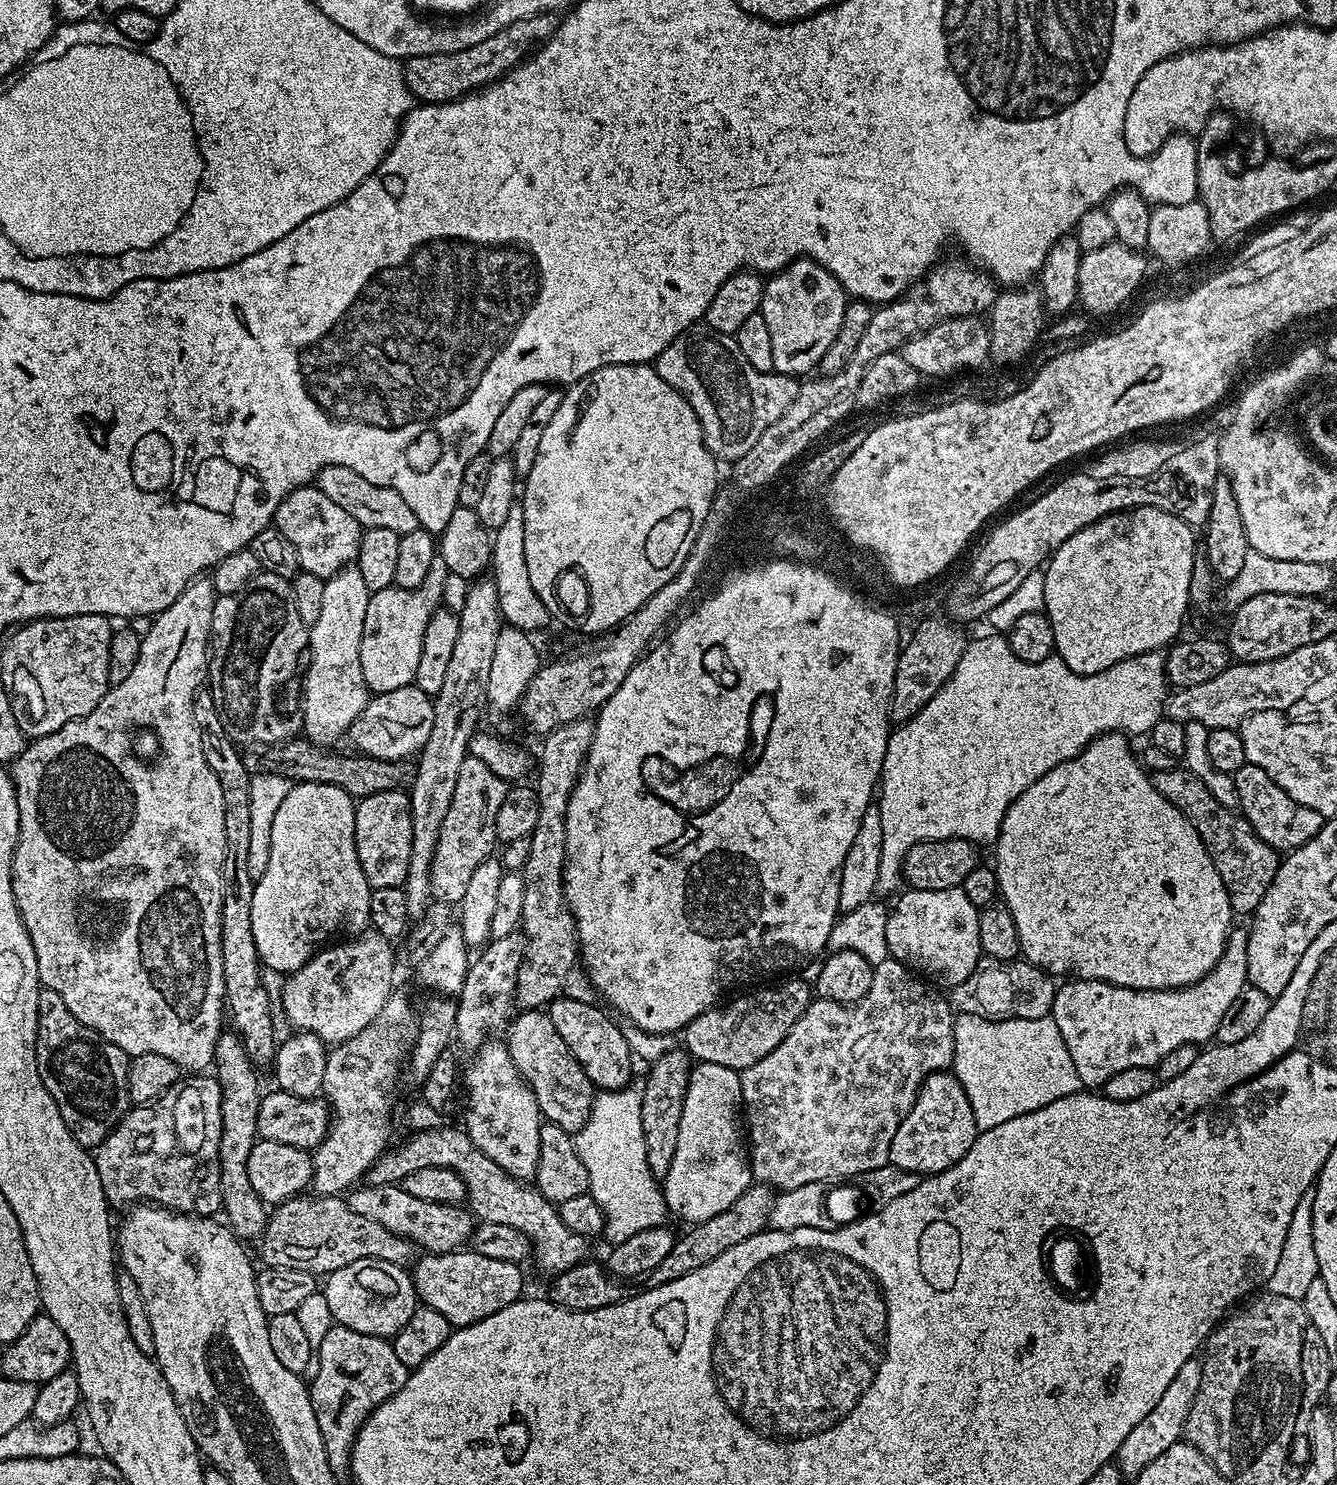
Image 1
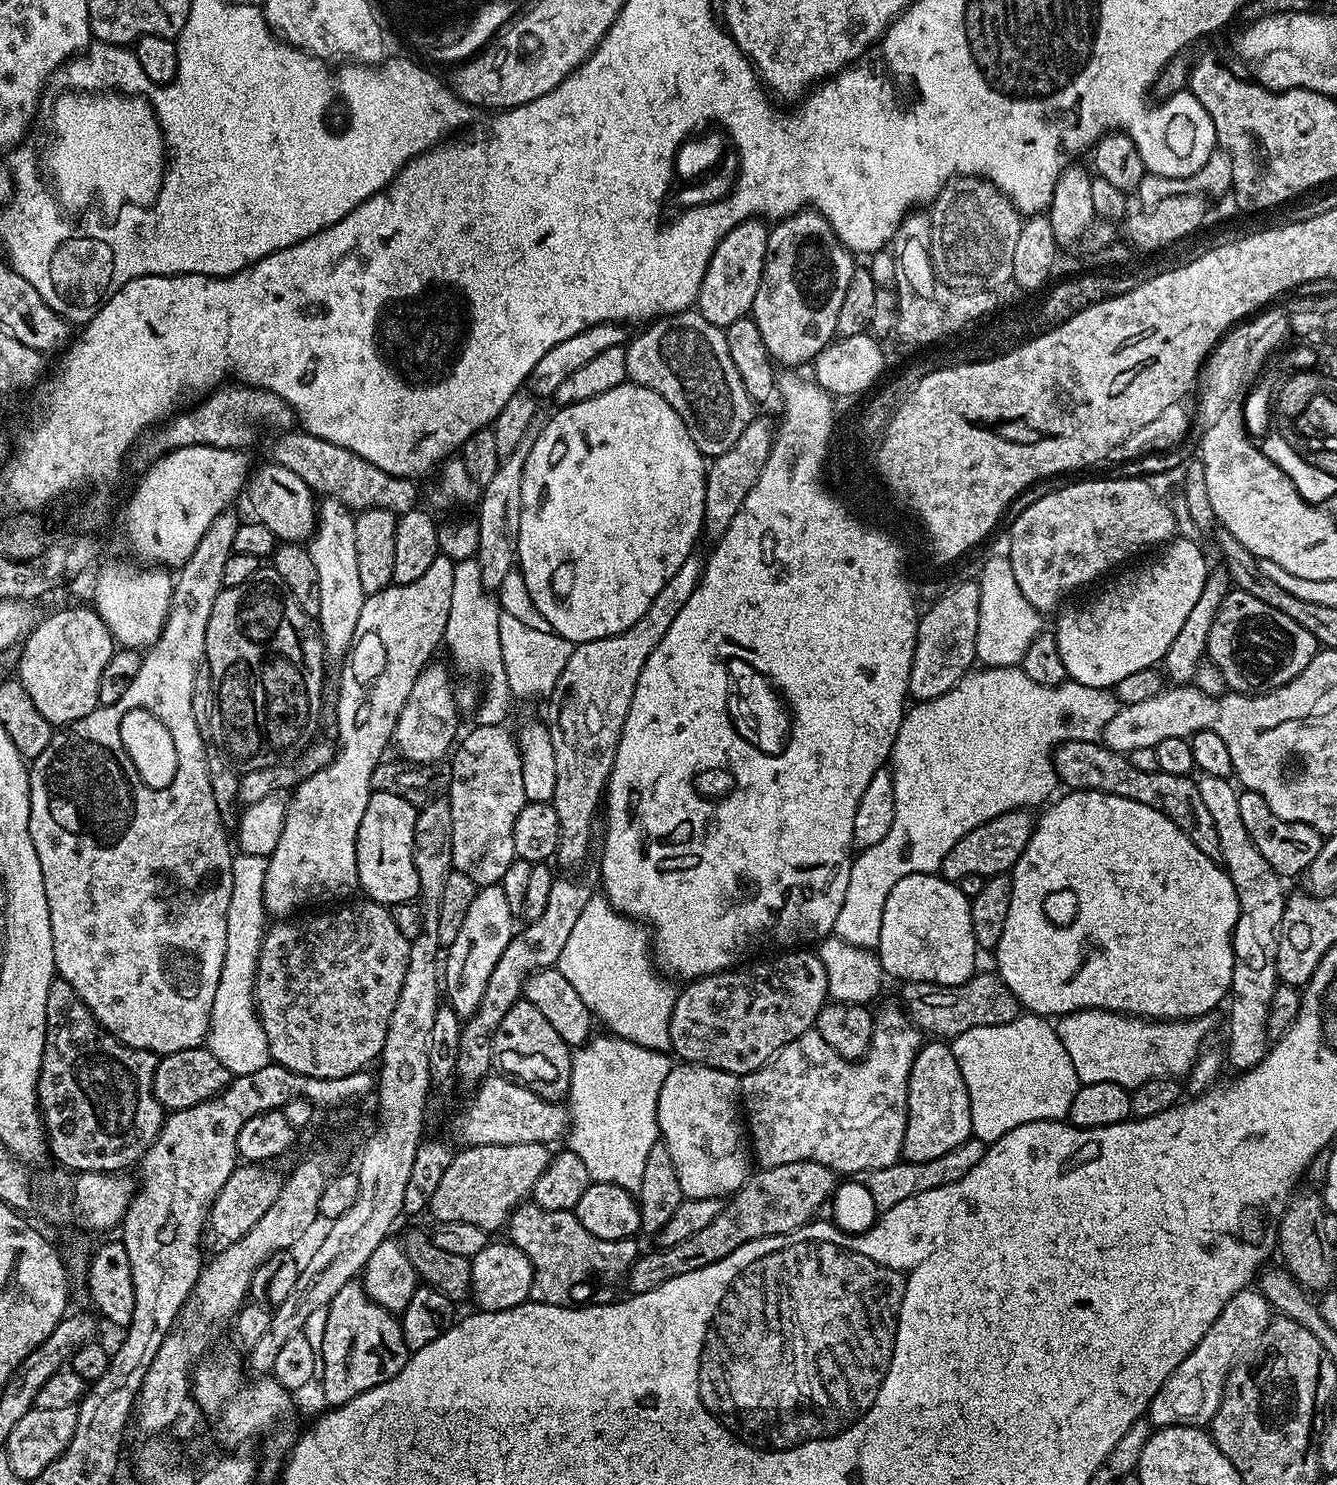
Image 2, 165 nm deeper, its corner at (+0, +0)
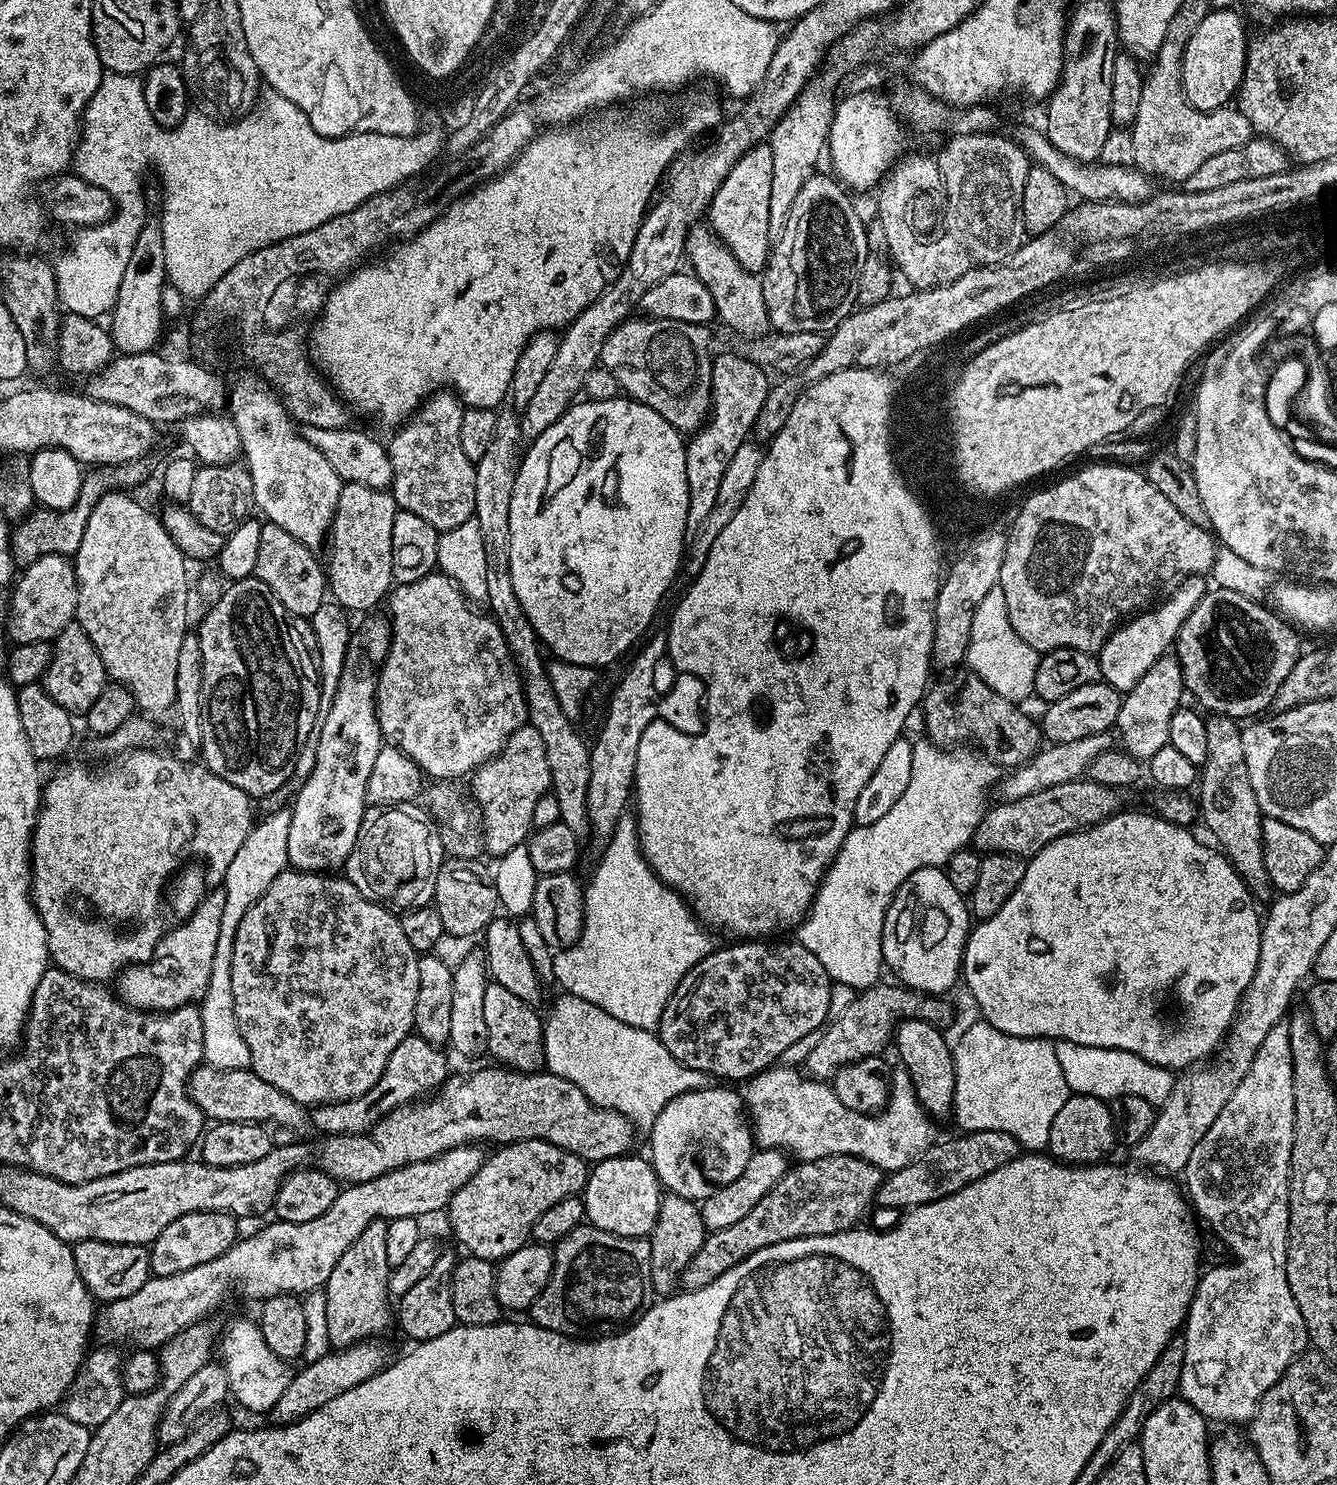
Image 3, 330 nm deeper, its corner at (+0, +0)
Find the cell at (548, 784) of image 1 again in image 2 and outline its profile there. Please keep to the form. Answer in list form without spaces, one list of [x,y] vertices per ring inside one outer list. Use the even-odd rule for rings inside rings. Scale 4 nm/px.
[[[693,554],[678,566],[678,574],[658,590],[658,598],[650,602],[650,610],[634,622],[622,634],[614,634],[610,638],[598,638],[590,642],[575,645],[573,654],[562,670],[551,695],[547,697],[548,718],[546,725],[554,746],[555,785],[550,803],[554,806],[554,814],[558,814],[558,848],[554,857],[555,863],[560,863],[564,870],[576,870],[576,867],[588,856],[588,847],[592,844],[592,823],[597,823],[598,811],[602,806],[602,797],[608,787],[608,775],[612,772],[614,758],[618,750],[618,742],[622,738],[622,726],[626,726],[626,714],[630,710],[630,702],[634,698],[634,686],[638,682],[638,674],[642,674],[642,666],[646,666],[646,658],[654,654],[654,646],[662,642],[666,630],[678,618],[678,610],[686,606],[690,594],[700,584],[704,574],[705,557]]]

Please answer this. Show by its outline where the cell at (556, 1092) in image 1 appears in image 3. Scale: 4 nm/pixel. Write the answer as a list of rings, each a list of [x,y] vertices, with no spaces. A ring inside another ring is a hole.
[[[490,982],[485,987],[483,995],[483,1017],[486,1018],[486,1034],[488,1035],[487,1055],[492,1055],[493,1061],[507,1066],[517,1072],[535,1072],[545,1067],[544,1062],[544,1020],[536,1013],[537,1009],[531,1004],[522,1002],[522,998],[510,994],[506,986]]]

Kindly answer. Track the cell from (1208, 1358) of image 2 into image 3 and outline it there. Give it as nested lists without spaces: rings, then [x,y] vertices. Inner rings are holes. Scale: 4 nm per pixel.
[[[1281,1022],[1262,1038],[1262,1046],[1258,1046],[1250,1070],[1246,1070],[1242,1082],[1238,1082],[1226,1106],[1222,1106],[1222,1114],[1218,1114],[1210,1130],[1202,1134],[1202,1142],[1194,1146],[1190,1162],[1186,1162],[1182,1173],[1183,1187],[1195,1215],[1203,1223],[1205,1220],[1213,1234],[1228,1244],[1229,1250],[1236,1255],[1233,1264],[1220,1264],[1201,1275],[1182,1329],[1186,1359],[1182,1361],[1178,1392],[1209,1422],[1251,1421],[1270,1386],[1278,1383],[1293,1360],[1309,1347],[1302,1310],[1298,1310],[1298,1302],[1294,1302],[1294,1294],[1290,1294],[1290,1282],[1286,1282],[1290,1230],[1288,1179],[1292,1173],[1290,1154],[1293,1146],[1294,1066],[1290,1030],[1287,1023]]]

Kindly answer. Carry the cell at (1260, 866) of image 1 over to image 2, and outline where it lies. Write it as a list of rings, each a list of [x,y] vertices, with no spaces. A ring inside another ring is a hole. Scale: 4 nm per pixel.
[[[1067,740],[1064,744],[1054,749],[1052,754],[1052,765],[1056,767],[1056,779],[1065,789],[1089,792],[1098,790],[1099,792],[1109,792],[1118,798],[1130,798],[1130,802],[1142,802],[1170,818],[1206,858],[1219,861],[1220,847],[1218,846],[1218,830],[1214,830],[1214,818],[1210,818],[1210,810],[1202,806],[1202,794],[1198,794],[1198,786],[1192,776],[1179,776],[1178,774],[1166,774],[1165,772],[1140,772],[1138,766],[1132,764],[1131,759],[1123,752],[1115,752],[1105,746],[1103,742],[1095,740]]]

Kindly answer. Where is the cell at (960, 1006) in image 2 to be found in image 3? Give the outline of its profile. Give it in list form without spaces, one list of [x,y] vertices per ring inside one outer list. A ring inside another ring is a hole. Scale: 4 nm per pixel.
[[[877,982],[871,988],[857,991],[854,1002],[815,1037],[816,1045],[808,1052],[806,1072],[809,1077],[828,1082],[842,1066],[881,1055],[883,1048],[893,1043],[896,1026],[902,1020],[925,1020],[937,1026],[951,1022],[952,1008],[944,1001],[947,999],[936,994],[921,995],[896,982],[884,983]]]

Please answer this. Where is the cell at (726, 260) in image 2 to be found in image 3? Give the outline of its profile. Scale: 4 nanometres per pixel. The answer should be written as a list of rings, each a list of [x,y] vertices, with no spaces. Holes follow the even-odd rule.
[[[767,142],[754,146],[738,158],[734,170],[726,174],[710,209],[711,227],[746,270],[760,274],[768,267],[768,253],[774,243],[770,230],[770,180],[774,154]]]

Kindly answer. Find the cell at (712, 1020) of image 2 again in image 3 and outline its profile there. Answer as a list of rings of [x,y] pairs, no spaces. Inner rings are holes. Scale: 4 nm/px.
[[[744,940],[732,943],[734,944],[732,946],[726,946],[724,948],[717,947],[716,949],[713,949],[710,955],[707,955],[706,958],[695,964],[678,982],[674,994],[668,1000],[668,1005],[662,1010],[662,1018],[660,1019],[660,1026],[658,1029],[660,1041],[666,1046],[666,1050],[670,1050],[670,1054],[674,1054],[674,1058],[678,1062],[682,1062],[687,1068],[694,1069],[695,1072],[704,1073],[705,1077],[708,1078],[712,1078],[712,1076],[721,1076],[721,1078],[724,1079],[721,1081],[724,1082],[736,1082],[732,1080],[747,1082],[751,1080],[752,1077],[757,1076],[760,1072],[773,1067],[773,1065],[779,1061],[776,1059],[778,1059],[787,1048],[794,1047],[799,1040],[806,1039],[808,1035],[811,1037],[813,1033],[828,1020],[830,990],[832,989],[833,981],[829,980],[826,970],[822,966],[822,962],[819,962],[817,956],[811,954],[810,950],[806,950],[799,942],[792,941],[784,944],[772,943],[776,942]]]

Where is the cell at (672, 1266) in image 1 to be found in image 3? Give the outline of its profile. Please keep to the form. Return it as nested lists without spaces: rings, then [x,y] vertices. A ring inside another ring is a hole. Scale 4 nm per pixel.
[[[827,1156],[793,1163],[750,1214],[734,1222],[734,1226],[726,1226],[726,1230],[705,1235],[698,1254],[694,1254],[690,1266],[680,1275],[679,1287],[690,1292],[702,1290],[702,1286],[710,1286],[710,1282],[722,1278],[726,1270],[734,1270],[750,1254],[758,1254],[758,1250],[766,1250],[766,1246],[778,1242],[852,1231],[863,1221],[860,1219],[867,1214],[868,1207],[873,1207],[884,1178],[885,1173],[878,1166],[860,1156]]]

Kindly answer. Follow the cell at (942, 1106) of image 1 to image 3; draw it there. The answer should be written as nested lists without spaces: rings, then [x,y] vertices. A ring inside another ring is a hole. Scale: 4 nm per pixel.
[[[902,1020],[894,1033],[894,1049],[900,1055],[899,1063],[910,1074],[918,1102],[924,1107],[929,1117],[952,1116],[954,1102],[954,1062],[952,1048],[944,1041],[939,1027],[925,1020]]]

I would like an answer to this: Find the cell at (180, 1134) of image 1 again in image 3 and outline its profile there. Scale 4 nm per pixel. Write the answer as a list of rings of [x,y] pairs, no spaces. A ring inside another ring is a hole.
[[[410,1034],[390,1054],[390,1062],[386,1062],[386,1070],[382,1070],[382,1078],[353,1100],[343,1100],[337,1104],[318,1104],[311,1109],[310,1124],[314,1129],[328,1136],[359,1136],[371,1133],[372,1129],[386,1114],[396,1108],[403,1108],[444,1085],[450,1075],[448,1060],[437,1045],[426,1042],[421,1036]]]

